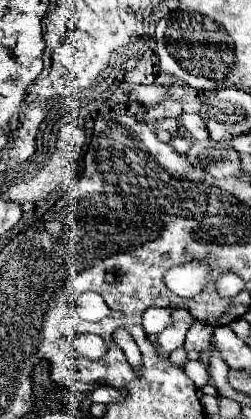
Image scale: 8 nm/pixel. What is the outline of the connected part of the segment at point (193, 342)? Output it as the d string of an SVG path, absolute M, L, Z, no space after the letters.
M196 321L192 325L192 329L188 329L188 333L186 333L184 348L194 349L194 351L206 351L210 347L210 333L212 333L212 329L214 327Z

